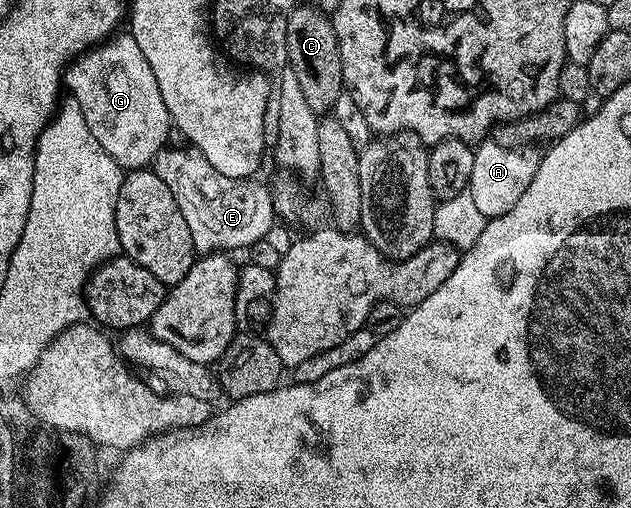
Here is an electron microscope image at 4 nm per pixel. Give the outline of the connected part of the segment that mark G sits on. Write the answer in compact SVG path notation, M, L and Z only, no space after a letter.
M118 33L106 40L104 43L99 43L98 46L90 48L84 54L78 56L67 66L64 72L64 87L68 92L74 94L76 102L76 110L84 113L84 121L88 121L88 129L92 129L92 137L96 137L96 141L100 141L104 153L108 153L108 157L112 157L118 162L119 167L123 169L146 169L151 166L153 159L160 151L167 146L170 131L172 135L172 120L168 109L164 105L164 97L160 93L160 85L156 81L156 73L152 73L152 65L148 65L148 57L144 57L144 53L140 53L140 45L136 45L136 41L128 33Z

